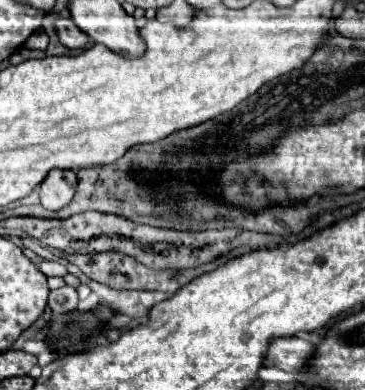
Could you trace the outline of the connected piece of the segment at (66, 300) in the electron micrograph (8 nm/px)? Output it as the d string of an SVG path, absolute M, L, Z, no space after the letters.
M63 285L49 293L47 305L55 315L63 315L65 311L75 311L77 309L77 291L69 285Z

